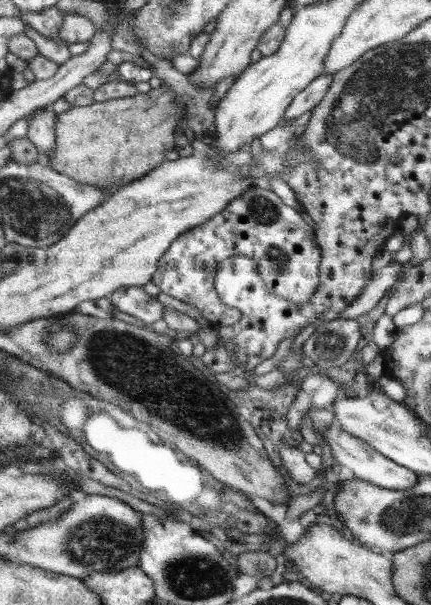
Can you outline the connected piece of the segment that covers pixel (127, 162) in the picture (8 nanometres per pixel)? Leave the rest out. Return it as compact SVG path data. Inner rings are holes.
M167 85L130 98L71 106L58 114L55 147L42 158L49 168L81 183L99 188L119 189L156 169L166 160L165 151L175 147L175 126L185 120L176 105L167 103L175 97Z

